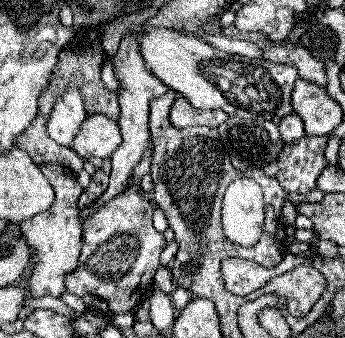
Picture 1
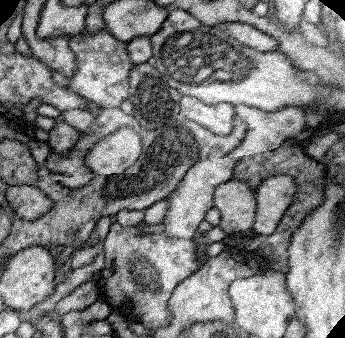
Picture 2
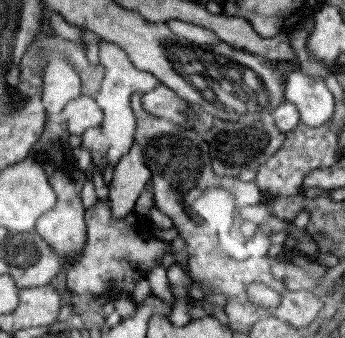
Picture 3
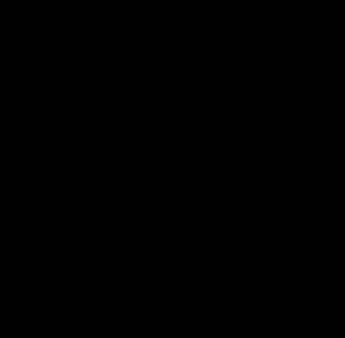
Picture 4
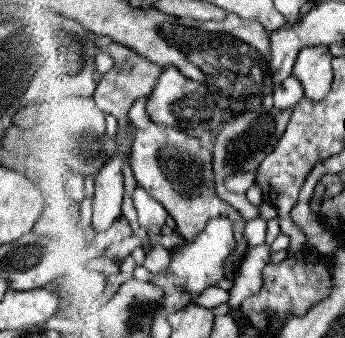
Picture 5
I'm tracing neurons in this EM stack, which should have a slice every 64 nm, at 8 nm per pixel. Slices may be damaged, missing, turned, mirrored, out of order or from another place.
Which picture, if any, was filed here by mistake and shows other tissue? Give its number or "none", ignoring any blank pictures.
none

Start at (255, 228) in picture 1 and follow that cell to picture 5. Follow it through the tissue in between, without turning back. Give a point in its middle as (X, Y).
(199, 262)

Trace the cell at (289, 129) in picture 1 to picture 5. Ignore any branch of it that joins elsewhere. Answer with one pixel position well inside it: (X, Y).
(288, 95)

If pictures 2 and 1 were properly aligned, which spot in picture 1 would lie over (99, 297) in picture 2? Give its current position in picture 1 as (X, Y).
(130, 308)

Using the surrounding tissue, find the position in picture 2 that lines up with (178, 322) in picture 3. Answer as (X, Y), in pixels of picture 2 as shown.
(61, 283)

